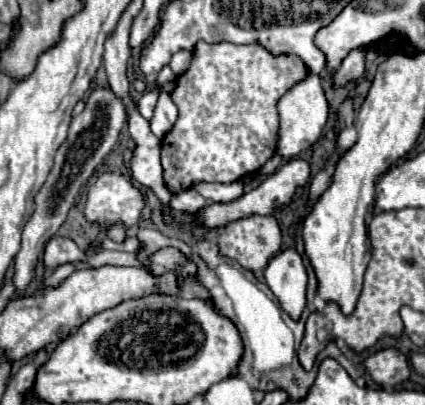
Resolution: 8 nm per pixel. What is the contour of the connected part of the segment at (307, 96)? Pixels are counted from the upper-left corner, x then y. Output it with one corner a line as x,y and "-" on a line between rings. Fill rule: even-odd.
308,74
302,82
298,82
294,88
290,88
278,102
278,114
280,114
280,132
278,132
278,150
276,152
284,158
292,158
292,156
300,154
302,150
310,148
322,134
322,128
328,118
328,104
326,104
320,76

